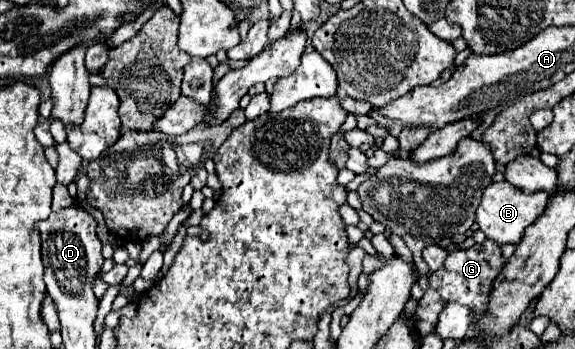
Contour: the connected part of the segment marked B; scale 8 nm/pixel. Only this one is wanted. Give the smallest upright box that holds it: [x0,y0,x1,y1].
[476,181,550,245]

